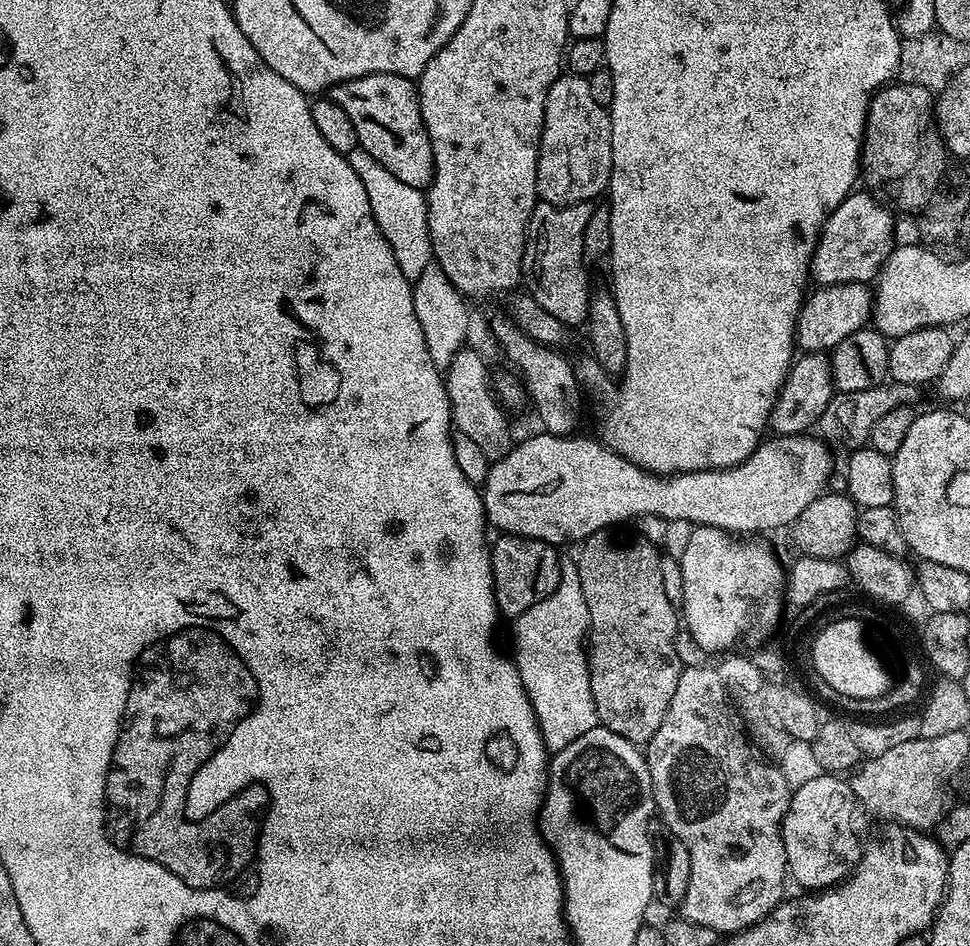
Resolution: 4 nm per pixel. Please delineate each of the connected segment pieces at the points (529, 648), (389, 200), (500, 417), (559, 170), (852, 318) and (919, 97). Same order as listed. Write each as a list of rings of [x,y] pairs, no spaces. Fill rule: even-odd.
[[[561,563],[560,584],[542,602],[515,617],[512,636],[516,639],[514,663],[532,703],[544,746],[549,753],[561,752],[574,738],[582,738],[597,727],[594,694],[588,677],[586,641],[590,636],[586,594],[582,594],[580,570],[575,563]]]
[[[357,146],[354,151],[347,153],[347,158],[354,174],[358,174],[358,178],[362,178],[362,186],[366,186],[366,198],[370,198],[370,210],[374,210],[374,218],[378,222],[386,242],[390,242],[390,250],[394,250],[394,258],[402,270],[402,274],[409,282],[415,281],[427,264],[434,260],[432,239],[428,229],[428,201],[425,193],[414,186],[406,186],[406,182],[402,182],[402,178],[394,178],[394,174],[390,174],[390,170],[386,170],[386,166],[382,166],[382,162],[378,162],[378,158],[374,158],[365,148]]]
[[[464,346],[456,353],[446,369],[444,388],[448,392],[448,401],[452,407],[455,431],[466,434],[466,438],[471,438],[490,462],[509,456],[514,447],[512,428],[504,417],[505,409],[490,380],[488,384],[488,368],[484,365],[483,358],[474,349]]]
[[[561,74],[550,86],[546,98],[546,110],[544,111],[544,129],[540,135],[540,156],[536,159],[536,191],[539,199],[546,204],[583,204],[595,201],[595,196],[605,191],[608,179],[612,177],[612,117],[605,105],[594,102],[594,94],[590,94],[590,86],[587,79],[582,76]]]
[[[830,284],[815,289],[817,292],[807,297],[800,305],[800,313],[796,319],[796,343],[795,347],[801,353],[824,352],[838,346],[842,338],[854,334],[859,328],[865,327],[872,320],[872,305],[874,292],[868,284]]]
[[[892,82],[873,95],[868,103],[862,145],[862,172],[869,176],[869,189],[881,188],[897,209],[919,213],[945,183],[944,156],[946,145],[934,115],[931,91],[920,85]]]

